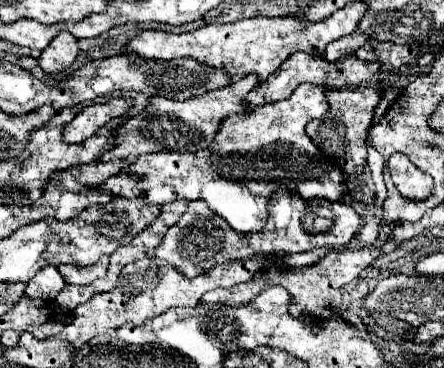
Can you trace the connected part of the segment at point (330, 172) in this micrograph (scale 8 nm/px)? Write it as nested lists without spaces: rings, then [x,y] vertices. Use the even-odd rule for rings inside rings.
[[[304,83],[284,101],[256,107],[246,115],[228,115],[228,119],[224,117],[220,121],[210,147],[196,153],[164,151],[140,155],[126,171],[106,179],[100,189],[116,197],[142,197],[152,205],[204,199],[238,235],[262,231],[268,201],[280,189],[296,191],[302,199],[318,197],[342,203],[348,195],[346,173],[304,131],[312,117],[322,117],[328,111],[324,99],[326,89]]]

